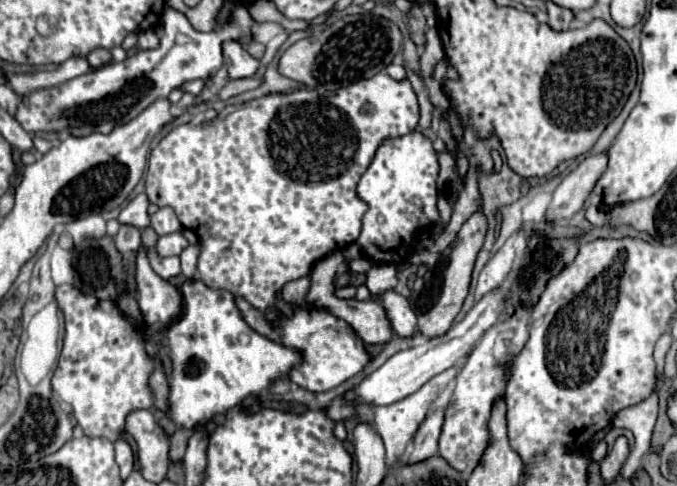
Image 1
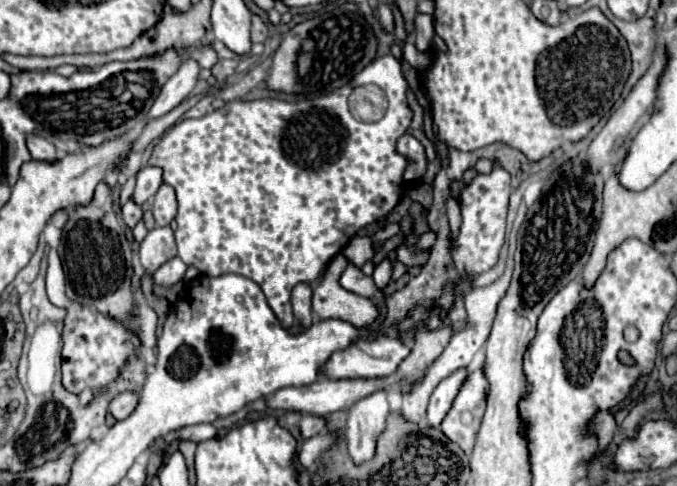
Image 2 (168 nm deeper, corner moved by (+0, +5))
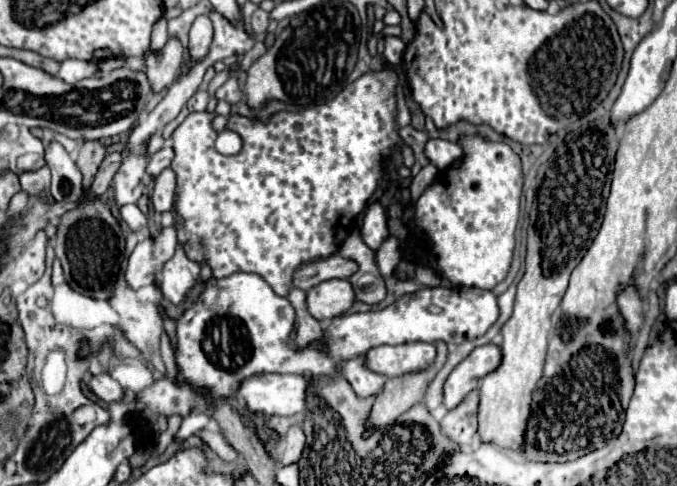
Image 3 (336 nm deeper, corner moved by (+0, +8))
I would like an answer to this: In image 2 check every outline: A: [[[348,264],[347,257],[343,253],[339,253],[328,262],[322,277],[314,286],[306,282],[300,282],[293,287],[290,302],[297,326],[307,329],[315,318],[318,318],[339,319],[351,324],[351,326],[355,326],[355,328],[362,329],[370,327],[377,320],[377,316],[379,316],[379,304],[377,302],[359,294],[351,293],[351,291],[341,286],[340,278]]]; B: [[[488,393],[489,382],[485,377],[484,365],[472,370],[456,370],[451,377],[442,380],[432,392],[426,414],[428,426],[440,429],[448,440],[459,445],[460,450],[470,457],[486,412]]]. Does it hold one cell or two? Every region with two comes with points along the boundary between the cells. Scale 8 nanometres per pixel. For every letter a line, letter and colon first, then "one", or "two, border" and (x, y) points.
A: two, border (313, 286), (311, 288), (311, 312), (315, 317)
B: two, border (467, 370), (450, 407), (444, 415), (440, 428)

